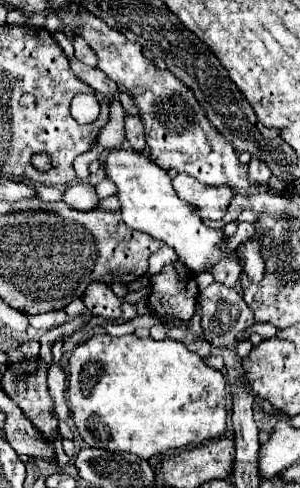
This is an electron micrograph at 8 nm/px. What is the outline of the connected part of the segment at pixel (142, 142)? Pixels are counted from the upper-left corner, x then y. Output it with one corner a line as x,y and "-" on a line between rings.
124,114
124,130
126,130
128,144
134,150
146,148
146,134
144,134
144,126
138,114

